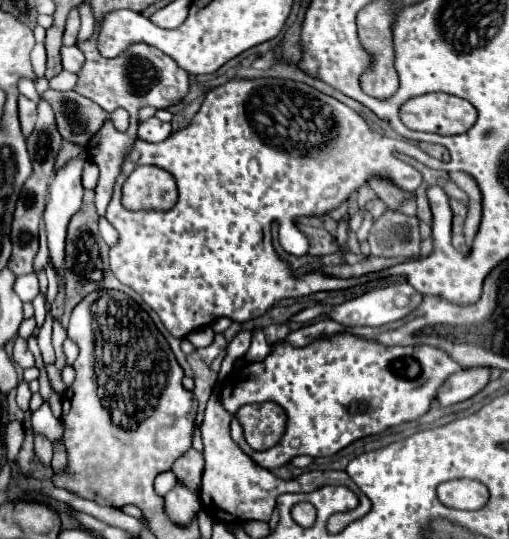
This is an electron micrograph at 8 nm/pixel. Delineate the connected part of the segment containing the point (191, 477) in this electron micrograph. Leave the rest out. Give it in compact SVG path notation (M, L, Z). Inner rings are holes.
M190 448L184 456L180 456L180 458L174 462L172 472L178 476L178 480L182 480L182 482L186 484L186 488L190 488L190 492L198 494L198 492L200 492L202 468L204 468L202 452Z

